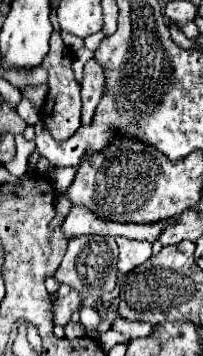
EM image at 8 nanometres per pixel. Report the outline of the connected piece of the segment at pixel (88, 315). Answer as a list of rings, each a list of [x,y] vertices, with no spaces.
[[[80,308],[80,322],[86,328],[86,334],[92,334],[98,326],[98,312],[94,308]]]

